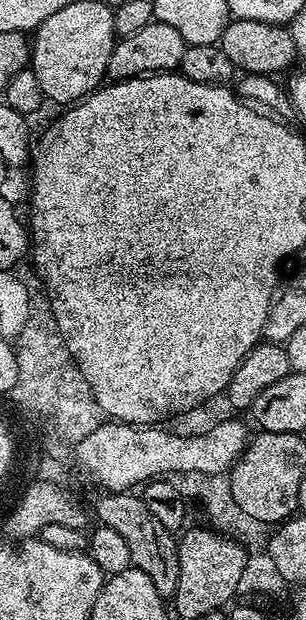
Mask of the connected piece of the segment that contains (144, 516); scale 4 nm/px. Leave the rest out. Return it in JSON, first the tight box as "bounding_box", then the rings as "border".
{"bounding_box":[94,492,180,598],"border":[[[106,492],[94,504],[94,512],[98,515],[97,523],[102,526],[109,526],[116,530],[124,538],[124,543],[132,554],[133,567],[144,570],[148,578],[152,578],[152,586],[156,586],[158,593],[164,598],[173,597],[176,586],[180,582],[180,558],[178,557],[178,540],[175,533],[168,531],[164,526],[160,526],[160,521],[154,515],[152,510],[143,502],[141,495],[124,492]]]}

